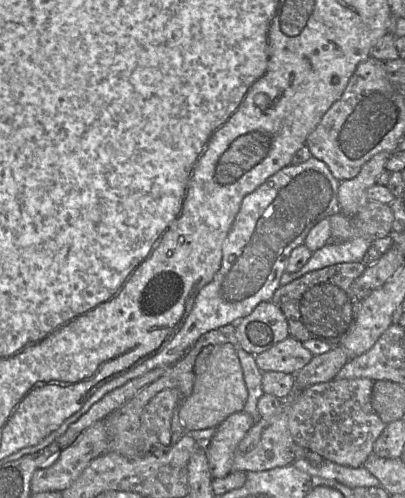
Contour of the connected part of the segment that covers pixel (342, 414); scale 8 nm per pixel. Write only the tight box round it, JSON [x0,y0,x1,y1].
[288,378,386,468]

